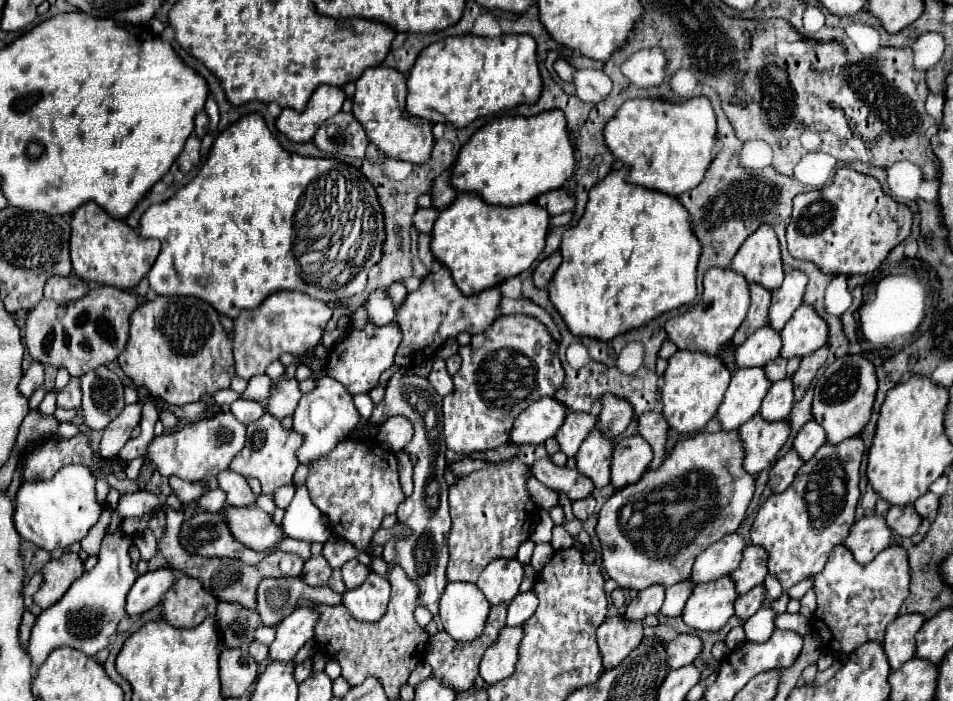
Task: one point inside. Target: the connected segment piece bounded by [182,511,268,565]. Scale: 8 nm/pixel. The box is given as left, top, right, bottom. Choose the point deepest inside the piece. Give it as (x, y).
(207, 534)

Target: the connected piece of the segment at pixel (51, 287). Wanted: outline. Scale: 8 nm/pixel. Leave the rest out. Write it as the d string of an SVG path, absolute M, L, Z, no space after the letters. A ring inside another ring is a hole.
M72 273L66 277L50 277L50 281L44 287L44 297L58 303L66 303L84 297L88 291L90 285Z

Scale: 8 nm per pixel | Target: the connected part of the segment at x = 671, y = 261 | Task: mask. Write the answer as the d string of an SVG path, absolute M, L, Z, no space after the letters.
M622 167L594 185L582 219L562 235L562 265L556 269L548 293L550 303L576 337L610 341L670 309L692 303L696 297L696 263L702 245L690 229L686 209L676 197L626 183L626 175L628 167Z

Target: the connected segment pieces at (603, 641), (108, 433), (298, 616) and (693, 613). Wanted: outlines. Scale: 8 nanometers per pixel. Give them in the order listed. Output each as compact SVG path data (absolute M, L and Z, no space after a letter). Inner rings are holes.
M608 617L598 627L598 649L602 653L604 669L614 669L620 665L632 649L636 649L642 641L642 623L630 625L622 617Z
M140 403L126 405L124 411L104 429L104 435L102 435L102 441L100 441L100 447L98 447L98 455L102 459L108 461L108 459L118 457L120 449L130 439L132 429L140 423L140 411L142 411Z
M300 607L292 611L292 615L284 617L284 621L276 627L276 639L270 645L268 661L294 659L298 649L312 639L316 623L318 623L318 613L308 607Z
M728 575L712 583L696 585L684 605L682 621L692 629L714 633L734 615L736 597L734 581Z

